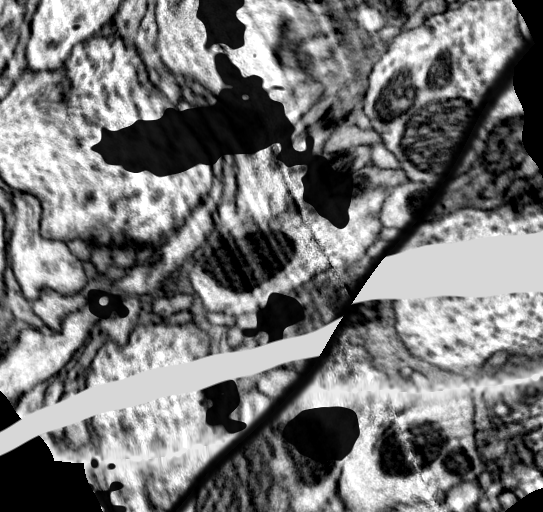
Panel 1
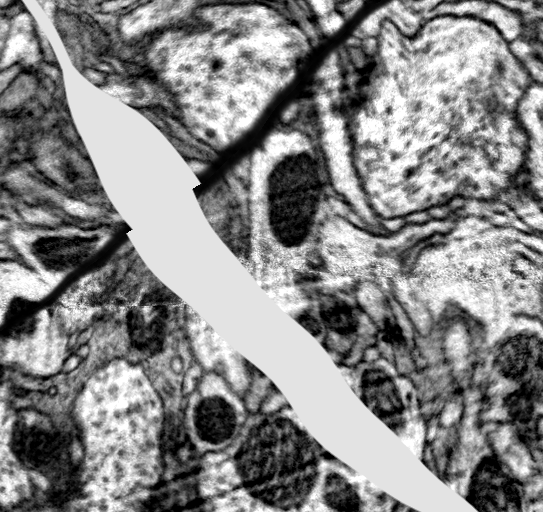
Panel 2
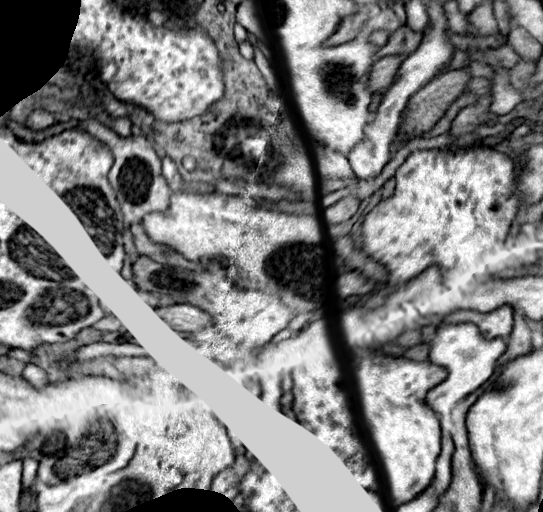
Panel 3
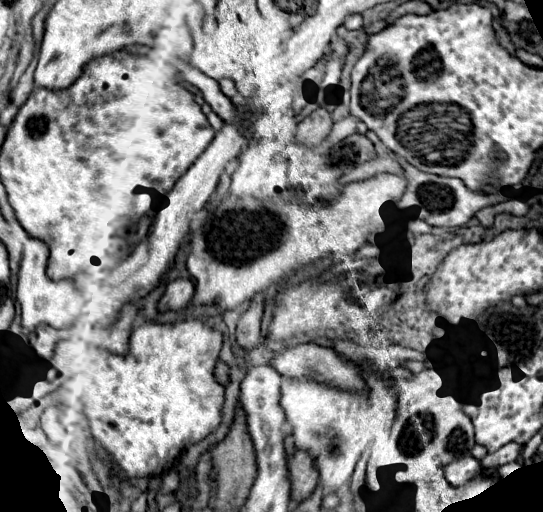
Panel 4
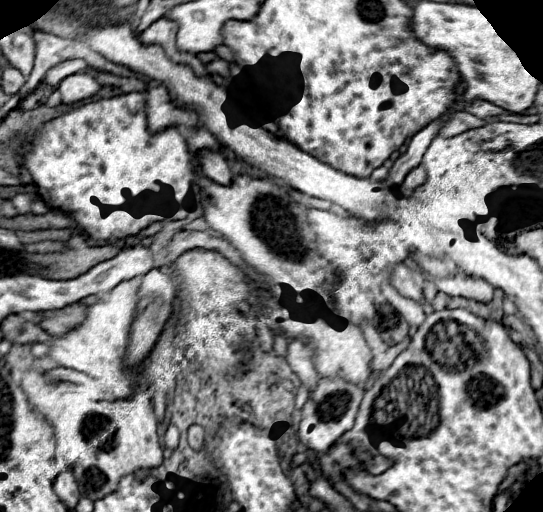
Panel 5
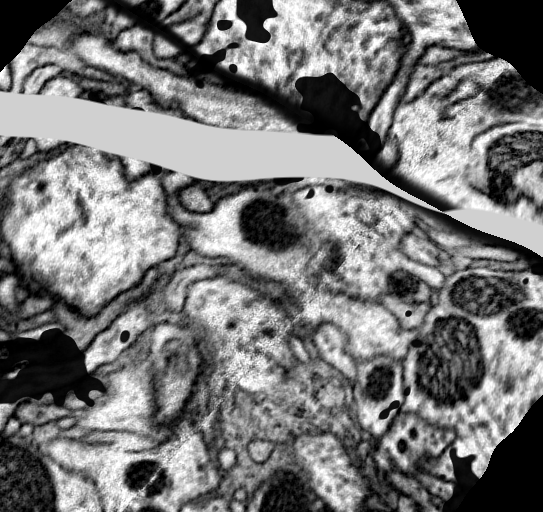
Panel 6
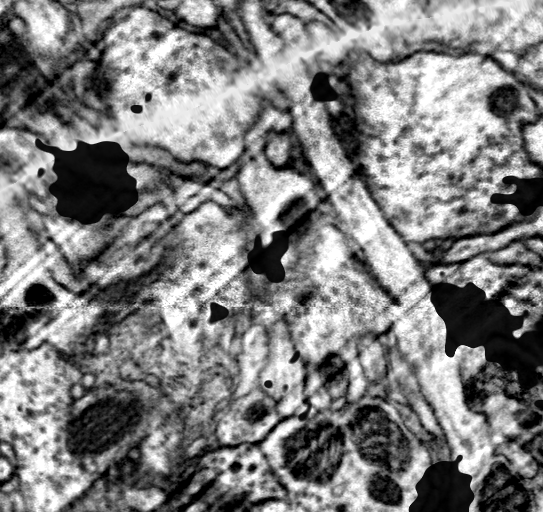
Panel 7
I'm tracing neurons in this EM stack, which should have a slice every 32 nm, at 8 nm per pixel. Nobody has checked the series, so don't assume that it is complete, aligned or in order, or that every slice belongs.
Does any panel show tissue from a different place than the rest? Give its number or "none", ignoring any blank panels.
none

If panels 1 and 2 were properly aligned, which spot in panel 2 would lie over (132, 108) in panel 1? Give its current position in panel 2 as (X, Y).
(443, 168)

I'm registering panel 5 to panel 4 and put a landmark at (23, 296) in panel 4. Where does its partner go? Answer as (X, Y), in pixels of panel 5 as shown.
(205, 0)

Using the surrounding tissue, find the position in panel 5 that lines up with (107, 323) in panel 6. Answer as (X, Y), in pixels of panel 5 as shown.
(109, 256)

